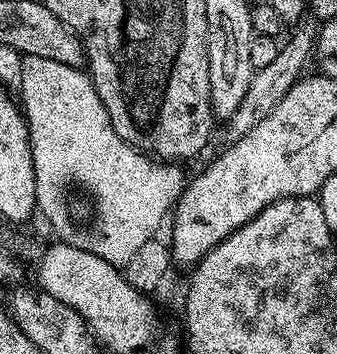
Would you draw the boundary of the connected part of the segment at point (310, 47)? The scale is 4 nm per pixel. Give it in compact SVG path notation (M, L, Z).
M302 20L296 23L292 27L293 35L289 39L288 37L284 39L275 60L271 60L271 64L266 64L264 68L254 70L253 79L247 88L247 96L243 96L243 104L239 104L239 108L235 108L235 112L227 119L232 137L245 135L263 120L263 116L271 112L271 108L275 108L275 104L279 104L279 100L283 100L283 96L287 96L289 89L297 83L298 78L302 77L304 70L301 69L304 68L305 61L308 58L310 61L314 57L318 29L318 23L313 20Z

